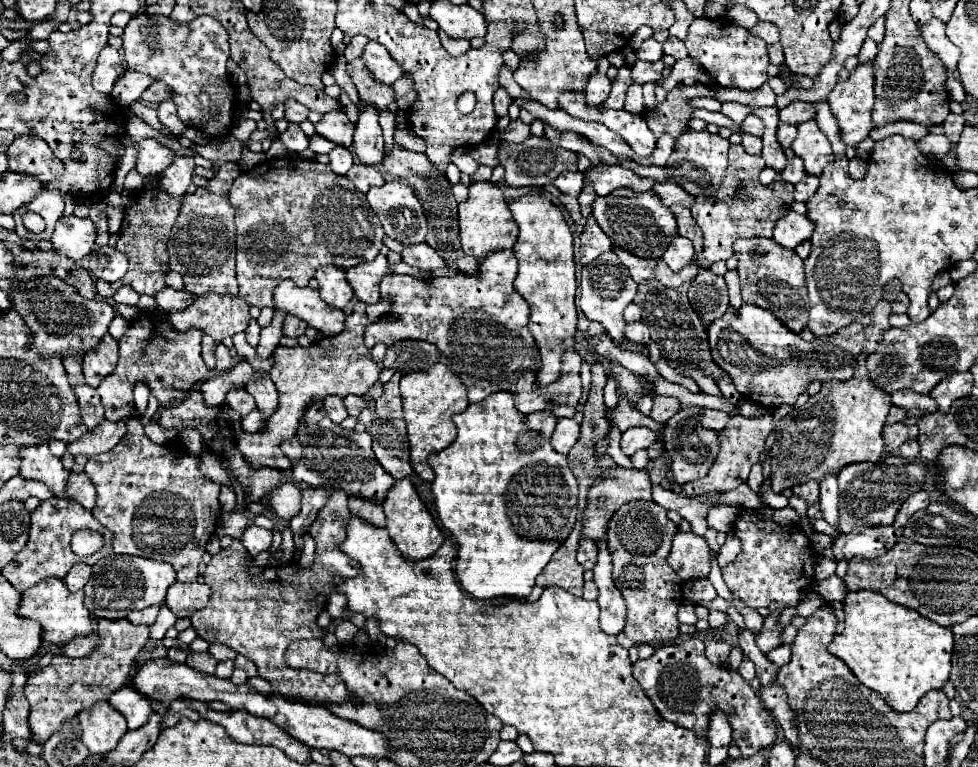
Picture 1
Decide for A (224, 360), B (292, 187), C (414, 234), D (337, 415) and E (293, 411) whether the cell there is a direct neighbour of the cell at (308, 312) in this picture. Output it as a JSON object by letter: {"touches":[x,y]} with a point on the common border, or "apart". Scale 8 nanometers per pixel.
{"A":"apart","B":{"touches":[280,282]},"C":"apart","D":"apart","E":{"touches":[340,332]}}

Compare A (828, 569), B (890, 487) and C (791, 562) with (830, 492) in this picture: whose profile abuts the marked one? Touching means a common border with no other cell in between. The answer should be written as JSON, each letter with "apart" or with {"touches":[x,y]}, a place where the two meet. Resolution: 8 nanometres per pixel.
{"A":"apart","B":{"touches":[837,502]},"C":"apart"}

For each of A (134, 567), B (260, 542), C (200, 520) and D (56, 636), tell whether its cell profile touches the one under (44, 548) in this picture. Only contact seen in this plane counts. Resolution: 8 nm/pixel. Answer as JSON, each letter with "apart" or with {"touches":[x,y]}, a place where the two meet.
{"A":{"touches":[101,559]},"B":"apart","C":{"touches":[105,527]},"D":{"touches":[40,580]}}

